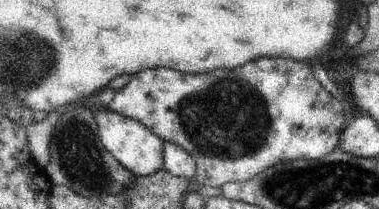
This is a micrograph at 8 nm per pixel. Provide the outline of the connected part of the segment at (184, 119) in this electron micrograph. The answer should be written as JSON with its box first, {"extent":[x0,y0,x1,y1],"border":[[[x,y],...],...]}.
{"extent":[105,59,346,188],"border":[[[256,59],[252,63],[246,63],[244,67],[228,69],[228,73],[224,69],[220,69],[220,71],[212,71],[208,75],[182,75],[182,73],[170,71],[170,69],[148,69],[148,71],[132,75],[130,83],[124,89],[115,91],[114,99],[105,109],[117,112],[124,117],[136,119],[149,131],[158,135],[165,143],[174,143],[182,147],[196,161],[197,169],[194,179],[200,185],[211,186],[212,188],[222,188],[229,182],[249,181],[277,164],[285,164],[300,159],[318,160],[324,158],[327,154],[333,153],[339,145],[339,134],[346,127],[342,103],[322,87],[308,63],[296,63],[292,59]]]}

